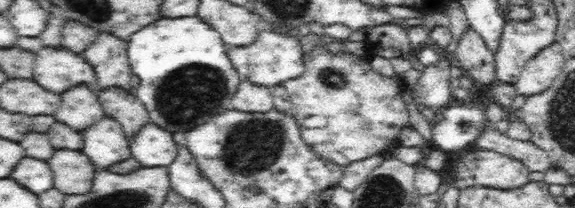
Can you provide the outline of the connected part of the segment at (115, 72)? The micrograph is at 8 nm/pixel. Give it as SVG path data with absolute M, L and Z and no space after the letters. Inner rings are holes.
M100 33L96 41L82 53L82 57L94 67L99 90L131 88L132 70L127 58L127 42L109 33Z

